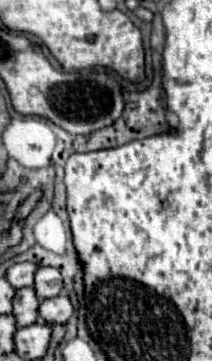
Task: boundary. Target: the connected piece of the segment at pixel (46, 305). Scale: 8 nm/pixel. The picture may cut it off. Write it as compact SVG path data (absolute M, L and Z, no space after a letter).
M66 293L54 297L54 299L44 299L40 305L40 317L46 323L68 323L68 319L74 313L74 305Z

